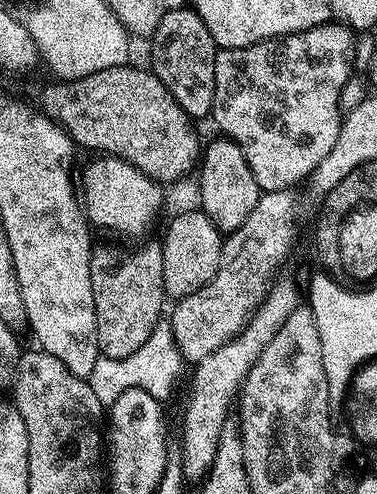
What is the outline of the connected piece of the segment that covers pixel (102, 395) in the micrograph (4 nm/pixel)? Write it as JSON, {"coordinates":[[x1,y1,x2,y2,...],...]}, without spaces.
{"coordinates":[[162,321,151,329,151,337,131,353,131,357,122,359,107,359,99,357,95,361,95,369,91,369,88,380,95,397,99,397,102,408,108,409,127,389,141,389,151,393,158,401,166,401,173,395,173,386,181,379,183,360,174,343,173,330,167,321]]}

